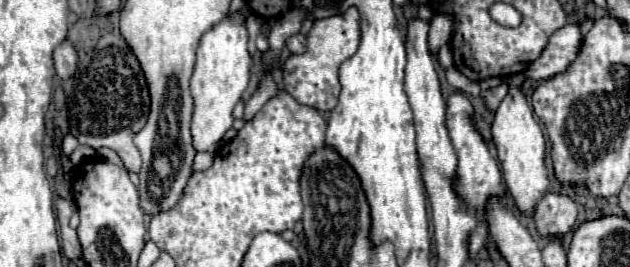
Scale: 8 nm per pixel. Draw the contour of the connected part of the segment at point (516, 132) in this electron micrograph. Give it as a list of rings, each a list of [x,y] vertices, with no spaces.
[[[512,75],[506,79],[512,85],[512,89],[496,109],[496,117],[492,121],[492,141],[496,145],[498,159],[502,165],[502,177],[514,205],[524,217],[532,217],[534,207],[542,201],[542,195],[550,191],[550,171],[546,169],[544,161],[546,139],[532,115],[532,107],[528,107],[528,101],[520,89],[520,85],[524,83],[524,75]]]

